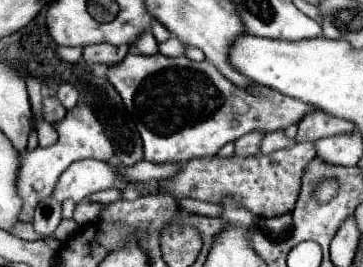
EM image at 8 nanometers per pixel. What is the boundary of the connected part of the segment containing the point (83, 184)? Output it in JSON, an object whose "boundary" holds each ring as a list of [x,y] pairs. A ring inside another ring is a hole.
{"boundary":[[[83,159],[75,161],[59,179],[53,197],[57,201],[73,199],[75,203],[83,201],[87,195],[103,191],[103,189],[119,189],[123,191],[127,185],[135,185],[139,195],[157,195],[161,193],[161,187],[155,183],[139,183],[125,177],[119,167],[113,167],[105,161],[95,159]]]}

